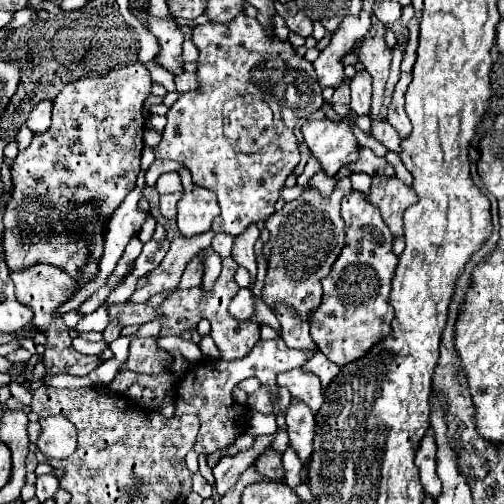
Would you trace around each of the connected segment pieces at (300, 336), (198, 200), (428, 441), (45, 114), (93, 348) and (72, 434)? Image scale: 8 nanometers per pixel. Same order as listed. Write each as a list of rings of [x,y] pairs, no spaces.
[[[280,307],[278,309],[278,319],[282,325],[282,339],[288,343],[288,347],[296,347],[296,349],[316,349],[316,343],[312,343],[312,337],[308,335],[310,327],[308,323],[294,319],[290,315],[288,307]]]
[[[194,185],[194,189],[184,191],[182,199],[178,201],[178,229],[184,237],[194,237],[210,231],[214,217],[220,215],[220,205],[204,207],[204,199],[216,199],[216,193]]]
[[[424,435],[420,441],[420,449],[416,453],[416,467],[420,471],[420,481],[424,485],[424,493],[434,499],[440,495],[440,477],[436,475],[436,439],[434,435]]]
[[[44,101],[32,109],[26,125],[34,135],[38,135],[50,127],[50,111],[52,111],[52,101]]]
[[[76,337],[76,339],[72,341],[72,347],[74,347],[78,353],[82,353],[82,355],[98,355],[98,353],[102,353],[102,351],[106,349],[106,343],[104,343],[104,341],[92,343],[92,341],[86,341],[86,339],[82,339],[82,337]]]
[[[46,417],[40,419],[42,435],[36,445],[46,457],[64,459],[76,451],[76,429],[66,417]]]

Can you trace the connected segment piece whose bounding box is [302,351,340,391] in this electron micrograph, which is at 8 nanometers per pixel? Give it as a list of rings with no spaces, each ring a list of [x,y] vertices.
[[[316,351],[314,357],[312,357],[308,363],[305,363],[302,369],[314,373],[320,378],[322,391],[326,391],[326,387],[332,383],[332,379],[334,379],[334,377],[338,375],[338,371],[340,371],[340,369],[336,369],[334,363],[328,361],[328,357],[326,357],[324,353],[320,353],[320,351]]]

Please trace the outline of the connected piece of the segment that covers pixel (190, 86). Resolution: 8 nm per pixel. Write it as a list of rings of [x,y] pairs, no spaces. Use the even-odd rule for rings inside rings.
[[[184,73],[180,77],[176,77],[176,87],[178,87],[178,93],[186,93],[186,91],[194,91],[198,85],[196,81],[196,73]]]

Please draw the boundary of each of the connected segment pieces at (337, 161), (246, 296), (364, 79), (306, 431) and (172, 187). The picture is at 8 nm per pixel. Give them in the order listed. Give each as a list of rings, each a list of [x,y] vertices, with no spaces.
[[[328,119],[308,121],[302,127],[302,135],[310,147],[310,153],[318,159],[322,171],[330,177],[334,177],[344,165],[356,161],[358,143],[346,119],[340,123]]]
[[[240,289],[238,295],[232,299],[230,303],[230,315],[244,321],[244,319],[250,319],[252,315],[252,293],[250,289]]]
[[[366,71],[356,73],[356,77],[350,83],[352,89],[352,111],[356,115],[368,115],[370,113],[370,97],[372,97],[372,81]]]
[[[292,397],[286,411],[286,425],[290,435],[290,445],[296,449],[302,461],[312,455],[315,416],[312,411],[300,400]]]
[[[170,172],[161,175],[156,182],[155,188],[161,195],[183,191],[178,172]]]

